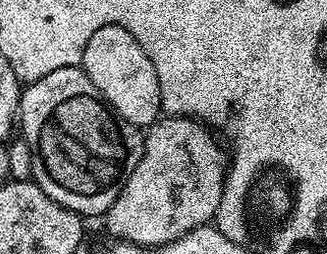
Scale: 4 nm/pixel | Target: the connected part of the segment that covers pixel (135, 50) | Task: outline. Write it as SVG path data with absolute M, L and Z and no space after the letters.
M104 26L87 40L87 48L83 48L83 60L80 65L85 75L99 88L99 92L116 114L123 120L138 128L148 128L162 117L161 93L159 80L155 76L155 68L151 60L147 60L147 52L139 48L139 40L127 32L122 26Z

